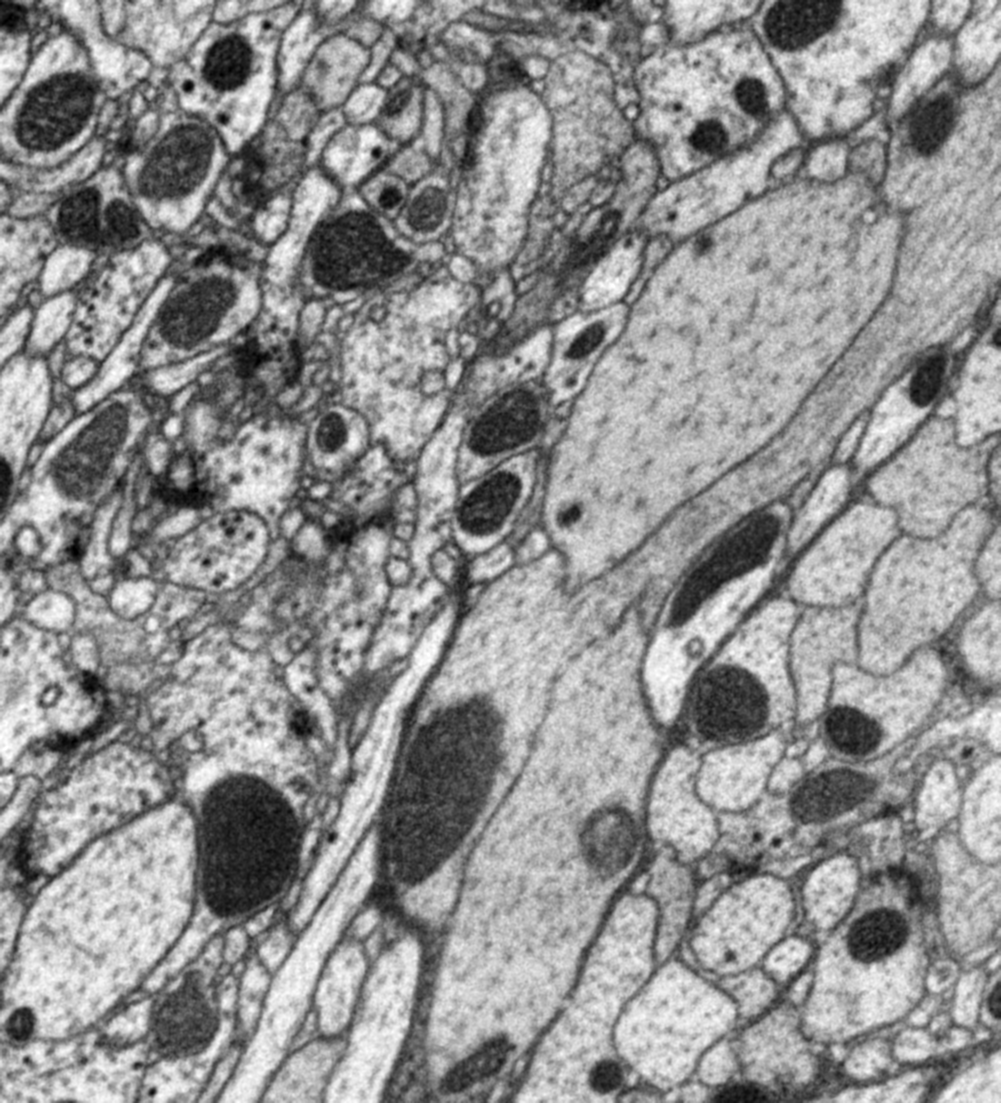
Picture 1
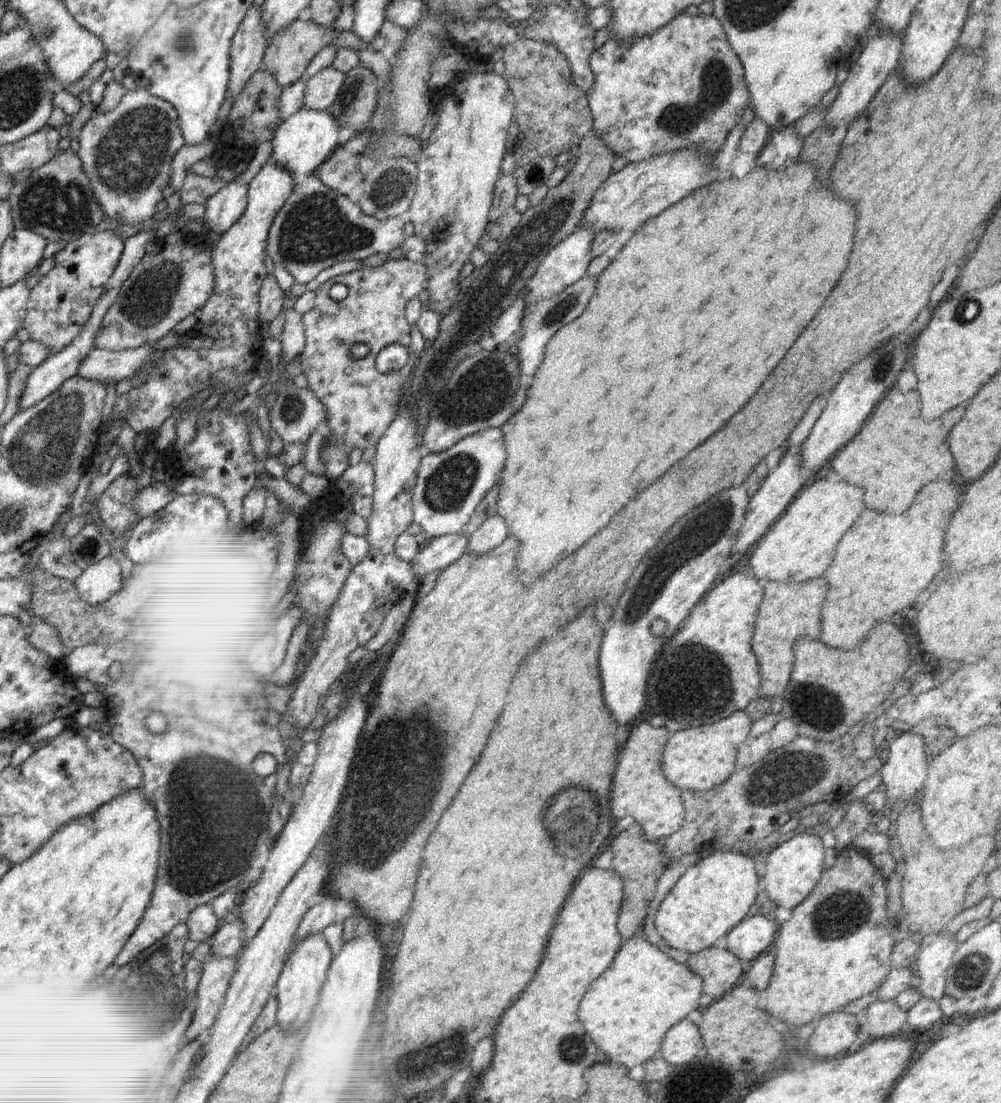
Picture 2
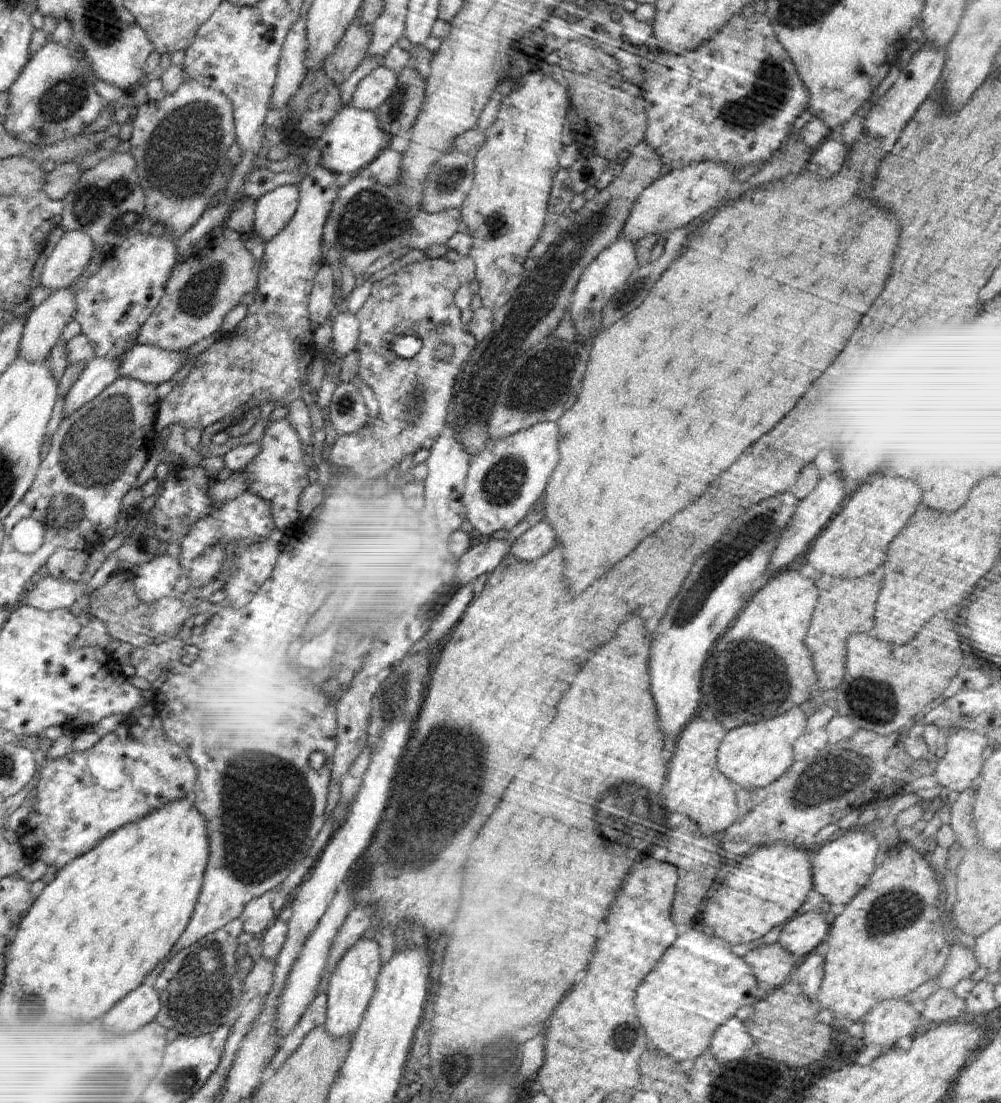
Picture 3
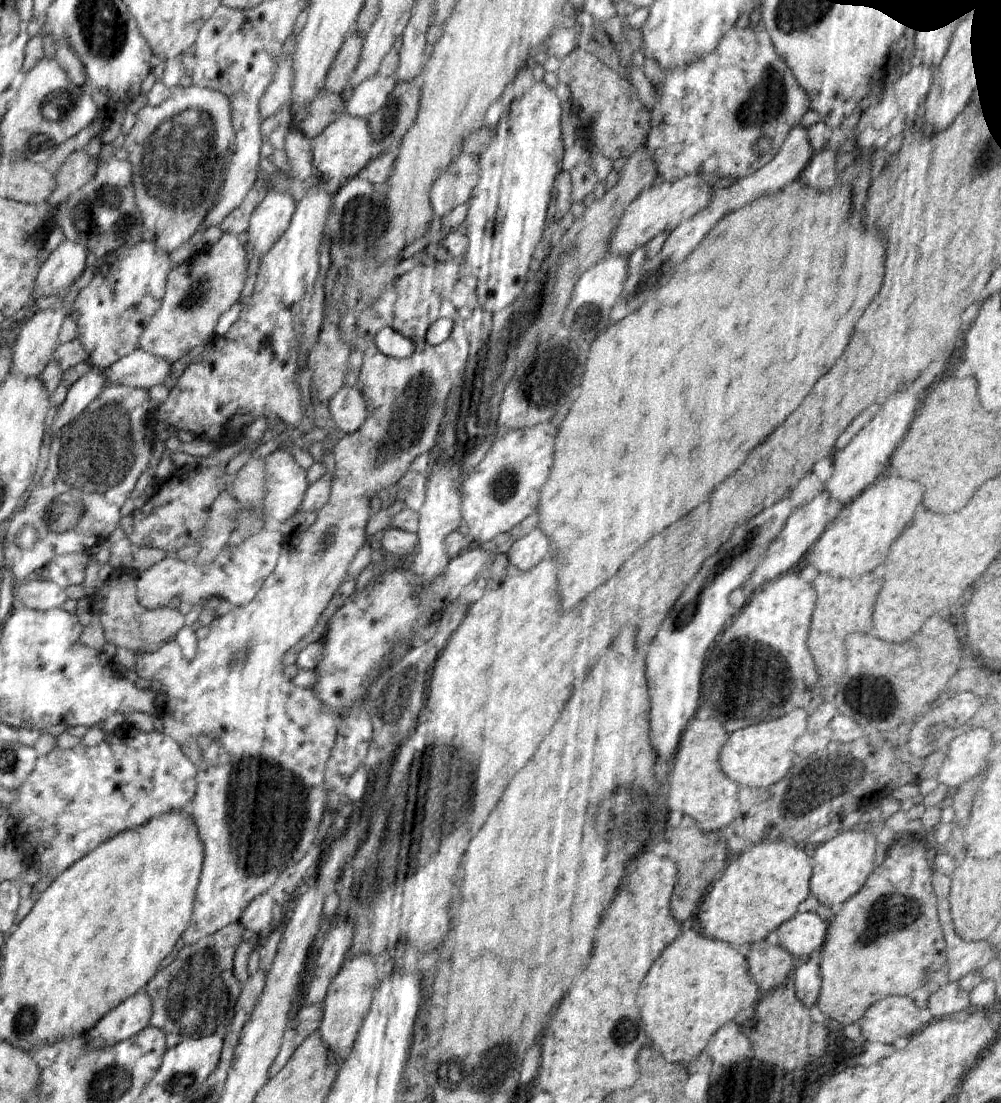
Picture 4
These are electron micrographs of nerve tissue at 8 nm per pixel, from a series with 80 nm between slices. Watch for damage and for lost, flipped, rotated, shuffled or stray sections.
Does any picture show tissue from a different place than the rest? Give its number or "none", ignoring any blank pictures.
none

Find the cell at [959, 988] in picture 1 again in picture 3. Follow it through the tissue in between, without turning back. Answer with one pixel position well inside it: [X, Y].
[990, 948]

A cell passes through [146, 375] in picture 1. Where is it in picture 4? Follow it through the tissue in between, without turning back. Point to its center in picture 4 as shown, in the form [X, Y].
[140, 370]

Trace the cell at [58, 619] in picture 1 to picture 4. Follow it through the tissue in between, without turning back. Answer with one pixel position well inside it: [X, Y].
[44, 595]

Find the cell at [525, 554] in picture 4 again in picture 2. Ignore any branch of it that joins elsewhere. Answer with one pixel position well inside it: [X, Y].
[489, 536]

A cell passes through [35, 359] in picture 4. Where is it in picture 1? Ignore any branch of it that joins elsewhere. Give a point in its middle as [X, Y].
[50, 323]

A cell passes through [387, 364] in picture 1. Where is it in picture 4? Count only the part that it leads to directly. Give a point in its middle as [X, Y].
[258, 815]

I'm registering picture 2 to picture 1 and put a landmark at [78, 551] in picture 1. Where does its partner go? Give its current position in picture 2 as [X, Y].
[40, 531]

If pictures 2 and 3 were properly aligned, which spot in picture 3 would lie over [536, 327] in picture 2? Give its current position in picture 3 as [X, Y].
[590, 321]

